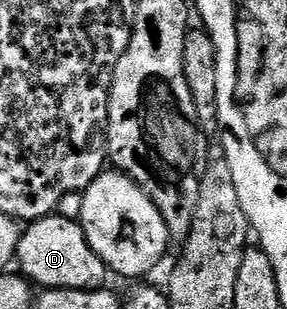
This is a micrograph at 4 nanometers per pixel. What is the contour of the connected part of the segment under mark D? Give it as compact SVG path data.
M59 216L40 218L22 230L22 239L18 241L16 266L38 288L96 290L108 277L106 266L100 256L92 252L81 225L77 221Z

